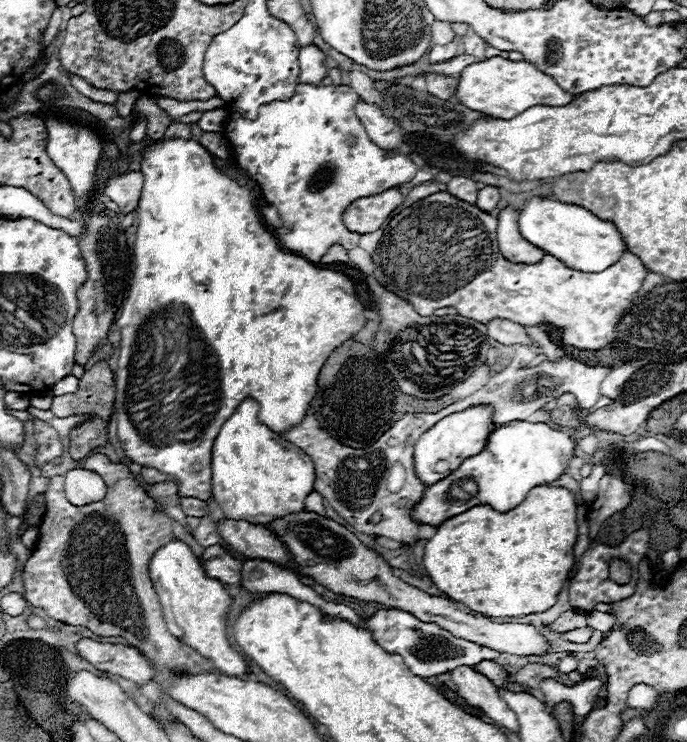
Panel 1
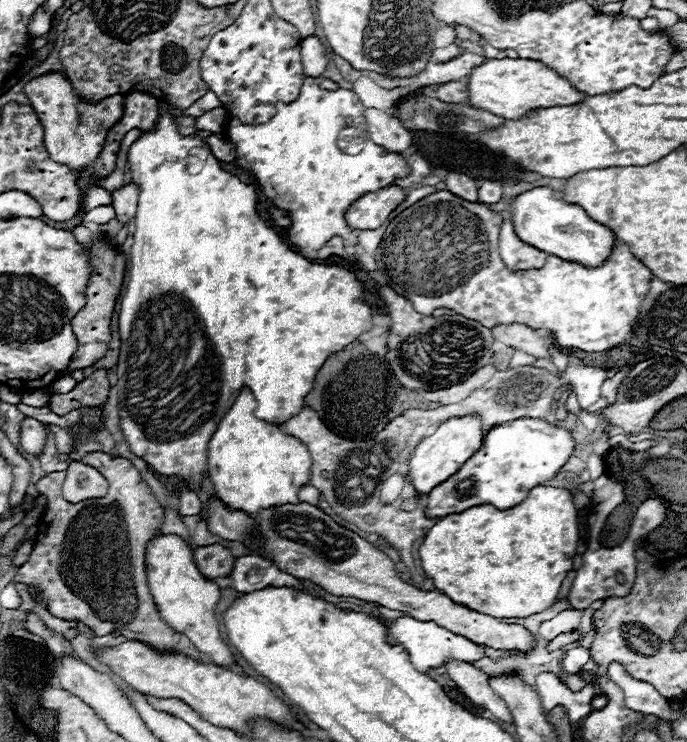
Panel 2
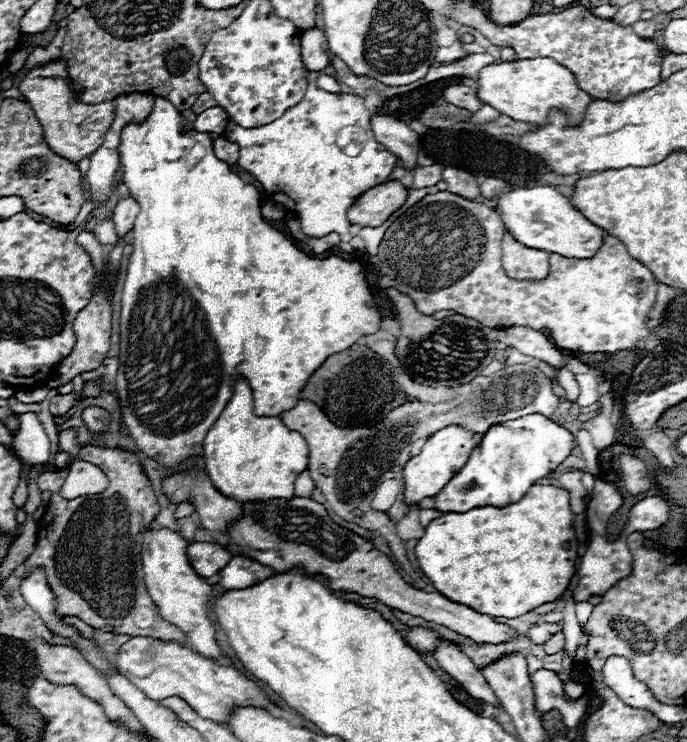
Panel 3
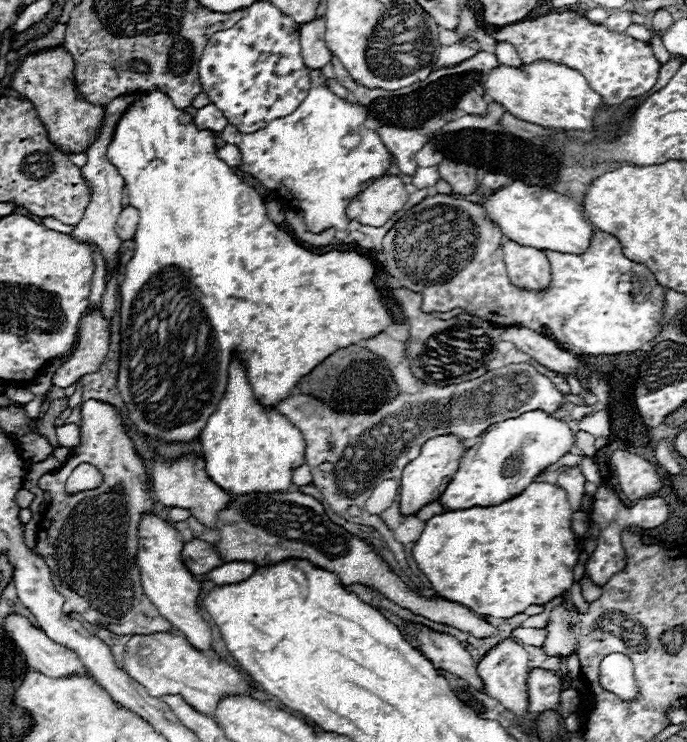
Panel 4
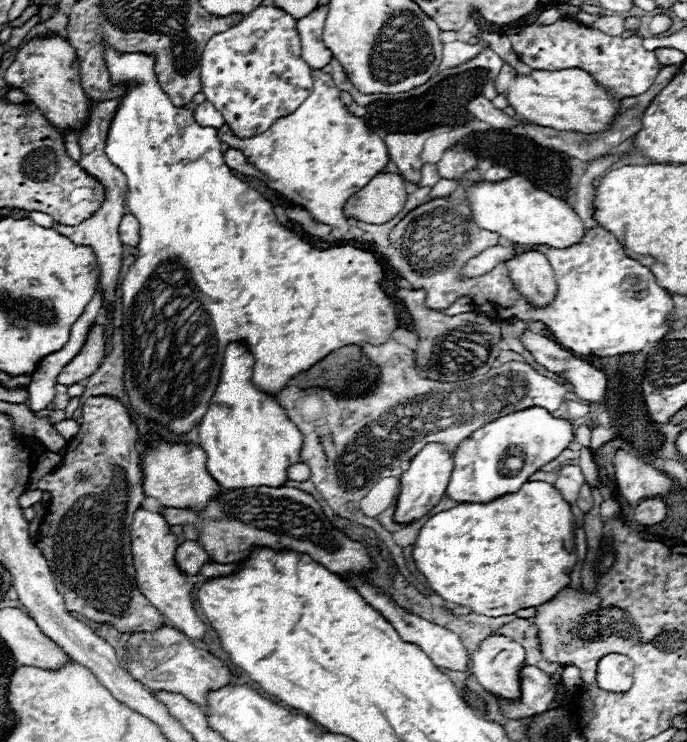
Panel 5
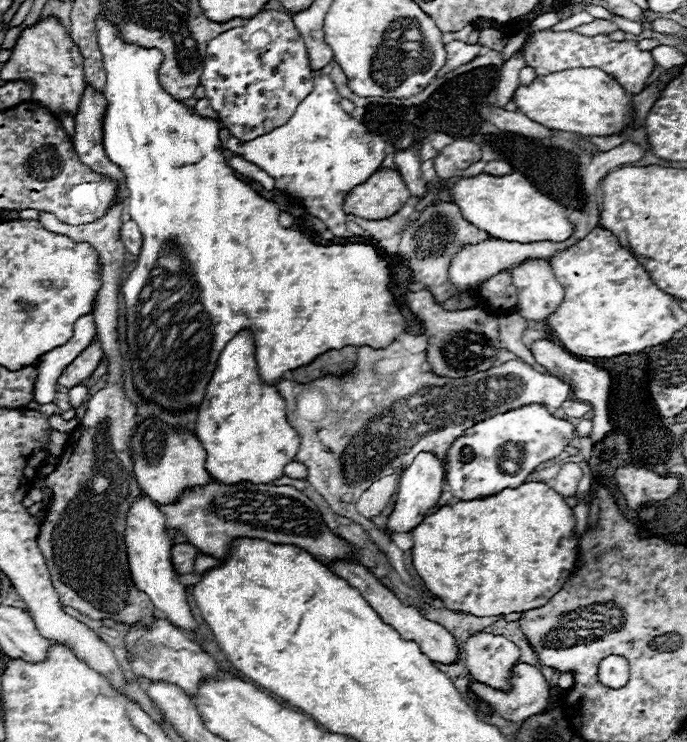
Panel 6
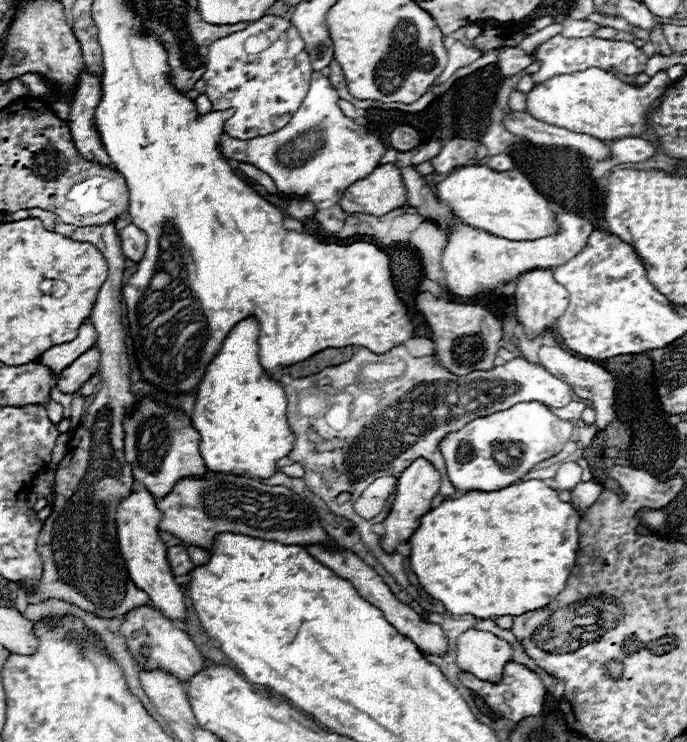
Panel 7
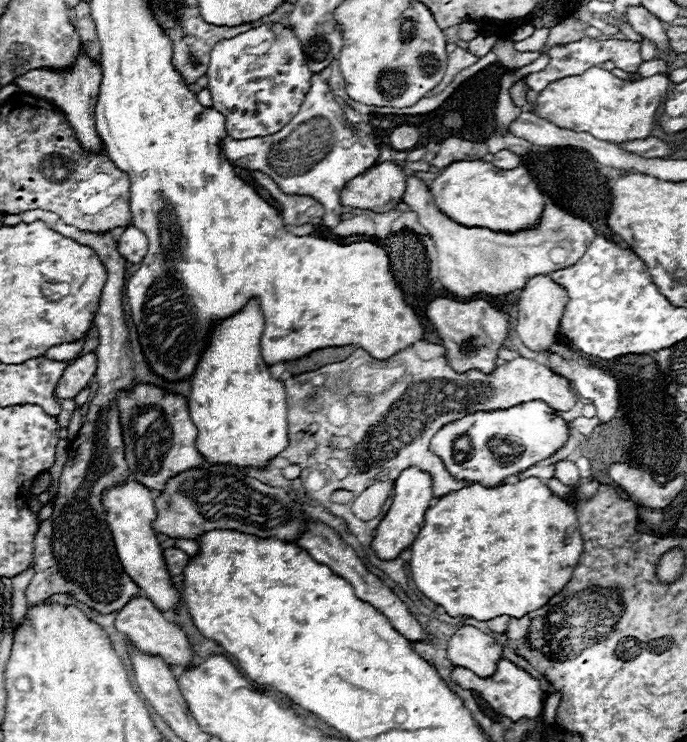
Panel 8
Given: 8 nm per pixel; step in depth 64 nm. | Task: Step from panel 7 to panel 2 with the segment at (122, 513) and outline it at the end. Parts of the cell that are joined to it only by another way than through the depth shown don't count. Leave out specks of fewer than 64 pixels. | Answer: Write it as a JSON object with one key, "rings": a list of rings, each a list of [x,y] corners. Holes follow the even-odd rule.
{"rings":[[[160,534],[146,544],[146,578],[156,608],[168,626],[188,636],[194,648],[206,654],[214,664],[228,666],[234,662],[230,648],[220,638],[214,612],[220,600],[220,588],[198,572],[192,560],[192,548],[180,536]]]}

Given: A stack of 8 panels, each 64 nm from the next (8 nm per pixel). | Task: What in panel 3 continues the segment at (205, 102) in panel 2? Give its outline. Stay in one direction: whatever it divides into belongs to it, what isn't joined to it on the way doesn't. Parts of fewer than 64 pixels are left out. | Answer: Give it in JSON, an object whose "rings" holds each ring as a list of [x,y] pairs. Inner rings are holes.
{"rings":[[[204,92],[204,94],[200,94],[200,96],[196,98],[196,102],[194,102],[194,112],[200,114],[200,112],[204,112],[206,108],[212,108],[214,104],[216,104],[214,98],[212,98],[208,92]]]}

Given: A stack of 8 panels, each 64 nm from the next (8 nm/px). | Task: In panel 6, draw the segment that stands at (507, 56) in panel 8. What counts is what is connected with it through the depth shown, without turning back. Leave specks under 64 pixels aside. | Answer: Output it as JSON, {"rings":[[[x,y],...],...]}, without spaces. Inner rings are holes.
{"rings":[[[514,52],[504,64],[502,64],[502,72],[500,72],[500,82],[498,82],[498,106],[502,108],[508,98],[514,94],[514,90],[518,88],[518,74],[520,70],[526,66],[526,60],[522,56],[522,52]]]}

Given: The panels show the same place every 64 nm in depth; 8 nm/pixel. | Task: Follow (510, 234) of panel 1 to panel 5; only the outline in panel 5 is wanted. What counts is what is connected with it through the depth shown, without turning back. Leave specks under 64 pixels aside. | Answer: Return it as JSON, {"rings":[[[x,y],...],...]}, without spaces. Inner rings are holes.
{"rings":[[[526,252],[506,262],[510,280],[528,304],[546,308],[558,294],[558,284],[546,256],[540,252]]]}

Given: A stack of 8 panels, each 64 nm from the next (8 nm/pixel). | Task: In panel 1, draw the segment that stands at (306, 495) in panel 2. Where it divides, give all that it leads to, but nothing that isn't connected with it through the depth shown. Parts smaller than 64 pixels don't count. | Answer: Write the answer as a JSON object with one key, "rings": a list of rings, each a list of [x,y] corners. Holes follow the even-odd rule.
{"rings":[[[312,490],[312,492],[310,492],[308,496],[306,496],[304,504],[306,504],[306,508],[308,508],[308,510],[324,514],[324,506],[322,506],[322,496],[320,496],[320,494],[316,492],[316,490]]]}

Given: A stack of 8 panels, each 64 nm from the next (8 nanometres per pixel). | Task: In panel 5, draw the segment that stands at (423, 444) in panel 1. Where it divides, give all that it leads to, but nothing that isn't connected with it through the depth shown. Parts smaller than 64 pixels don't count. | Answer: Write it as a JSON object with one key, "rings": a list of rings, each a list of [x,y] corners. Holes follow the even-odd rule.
{"rings":[[[428,444],[424,446],[412,460],[408,470],[404,470],[400,478],[400,494],[396,502],[394,522],[396,524],[412,524],[424,518],[446,494],[446,486],[452,474],[452,452],[444,450],[442,444]]]}

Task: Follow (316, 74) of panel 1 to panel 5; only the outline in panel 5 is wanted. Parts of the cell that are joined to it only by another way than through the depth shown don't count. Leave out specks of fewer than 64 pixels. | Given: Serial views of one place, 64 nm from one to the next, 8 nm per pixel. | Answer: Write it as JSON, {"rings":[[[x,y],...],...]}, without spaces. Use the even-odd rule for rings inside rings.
{"rings":[[[316,6],[308,16],[296,20],[302,40],[302,56],[312,70],[320,70],[332,60],[332,52],[322,42],[322,30],[328,6]]]}

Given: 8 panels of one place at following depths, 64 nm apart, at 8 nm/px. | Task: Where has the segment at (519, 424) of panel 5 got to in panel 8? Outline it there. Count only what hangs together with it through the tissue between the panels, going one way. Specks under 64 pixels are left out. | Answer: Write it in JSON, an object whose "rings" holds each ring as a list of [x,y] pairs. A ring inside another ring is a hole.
{"rings":[[[534,400],[508,410],[474,412],[456,422],[450,422],[434,434],[430,450],[444,462],[456,480],[496,486],[502,484],[504,478],[514,476],[544,458],[550,458],[566,444],[568,436],[566,420],[562,420],[548,404]],[[494,442],[500,444],[500,454],[496,454],[494,446],[490,446]]]}

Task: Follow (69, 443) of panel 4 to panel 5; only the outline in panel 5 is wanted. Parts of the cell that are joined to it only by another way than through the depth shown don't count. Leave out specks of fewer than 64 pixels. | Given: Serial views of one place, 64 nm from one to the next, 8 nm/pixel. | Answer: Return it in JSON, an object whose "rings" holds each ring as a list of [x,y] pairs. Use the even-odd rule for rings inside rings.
{"rings":[[[62,420],[62,422],[56,422],[54,428],[58,430],[58,434],[62,434],[66,440],[70,440],[72,436],[76,436],[76,432],[78,432],[80,426],[78,426],[76,420]]]}

